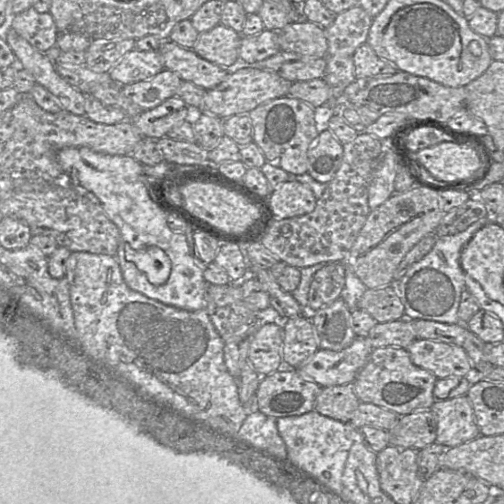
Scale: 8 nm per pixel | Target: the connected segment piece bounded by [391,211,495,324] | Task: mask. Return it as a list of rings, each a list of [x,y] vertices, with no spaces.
[[[489,211],[487,217],[473,223],[465,231],[439,237],[427,255],[402,270],[391,286],[404,306],[404,318],[461,323],[458,309],[462,294],[466,290],[466,273],[460,265],[460,255],[473,235],[490,222],[495,222],[495,215]]]

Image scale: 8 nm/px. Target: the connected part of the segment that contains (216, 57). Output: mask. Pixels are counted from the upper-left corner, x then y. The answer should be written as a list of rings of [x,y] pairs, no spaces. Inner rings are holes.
[[[218,24],[209,31],[200,33],[193,50],[202,58],[227,70],[237,67],[242,35],[233,29]]]

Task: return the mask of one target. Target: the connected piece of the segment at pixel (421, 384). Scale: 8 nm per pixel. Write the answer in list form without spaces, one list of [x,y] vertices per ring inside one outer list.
[[[386,346],[373,349],[353,386],[361,402],[375,404],[403,416],[419,410],[430,410],[436,401],[433,390],[437,379],[430,371],[415,365],[406,348]]]

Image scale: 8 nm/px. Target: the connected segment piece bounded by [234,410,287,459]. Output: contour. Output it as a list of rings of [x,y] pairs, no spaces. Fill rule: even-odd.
[[[258,410],[249,413],[237,436],[253,447],[279,459],[287,459],[287,447],[279,434],[277,418]]]

